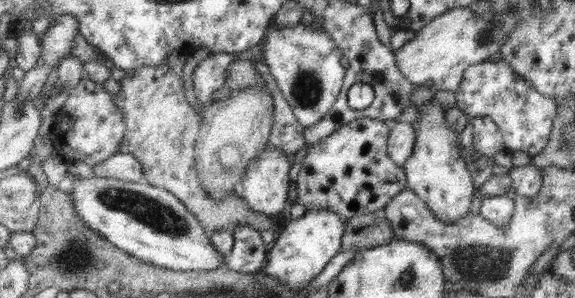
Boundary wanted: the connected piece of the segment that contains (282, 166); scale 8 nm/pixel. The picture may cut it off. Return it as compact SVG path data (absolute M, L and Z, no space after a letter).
M270 145L258 156L258 160L251 162L240 184L240 195L246 199L246 202L249 202L248 206L254 212L260 212L260 214L266 214L273 218L286 208L288 192L290 192L290 176L288 174L290 174L291 165L286 152L276 150Z

